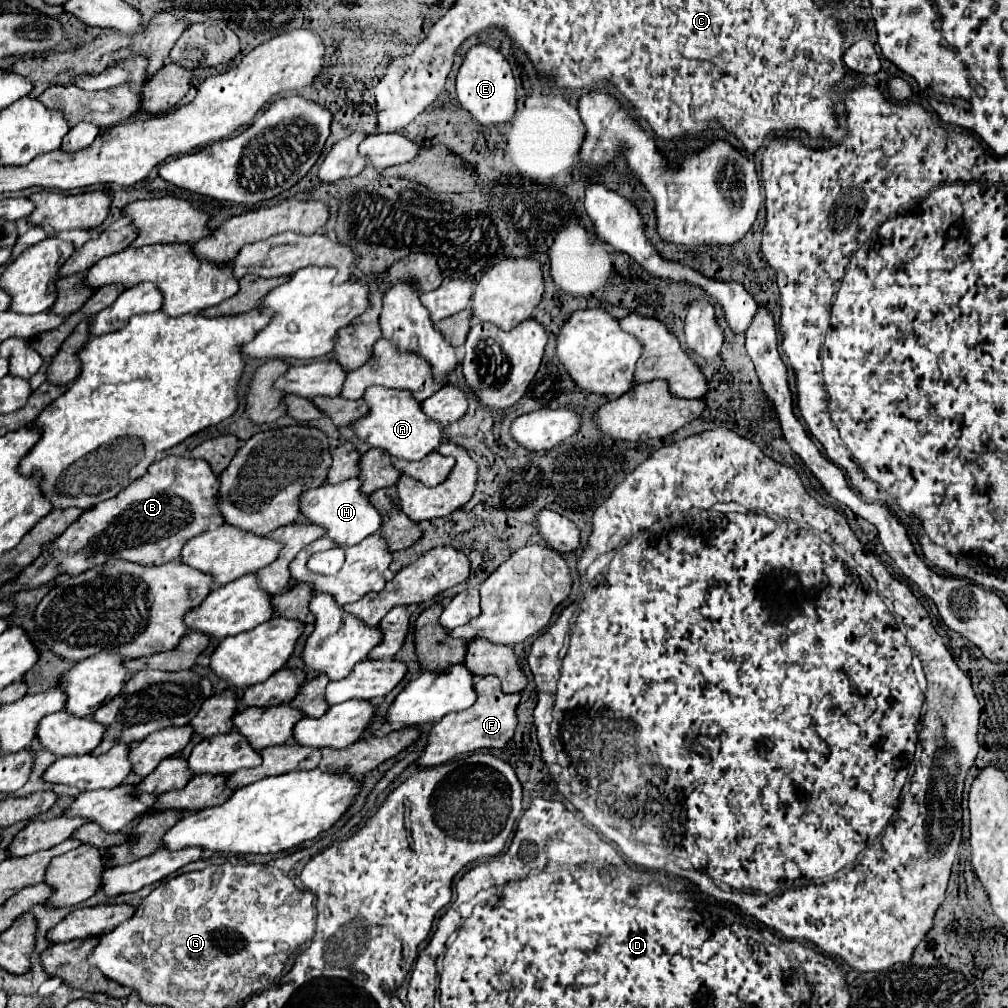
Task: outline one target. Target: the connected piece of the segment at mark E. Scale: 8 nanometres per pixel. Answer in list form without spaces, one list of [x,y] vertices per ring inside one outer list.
[[[476,44],[466,52],[466,56],[462,60],[462,66],[458,70],[458,76],[456,76],[456,92],[458,92],[458,102],[482,126],[490,126],[490,122],[502,124],[502,122],[508,122],[514,116],[516,82],[514,82],[512,68],[510,68],[508,60],[496,48],[490,48],[486,44]]]

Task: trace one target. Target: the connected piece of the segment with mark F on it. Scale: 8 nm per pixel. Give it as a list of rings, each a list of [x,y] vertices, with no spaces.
[[[476,676],[474,678],[476,694],[478,700],[474,706],[462,710],[462,712],[452,712],[446,714],[438,724],[434,724],[430,736],[428,736],[428,746],[424,754],[418,758],[418,766],[430,768],[430,766],[440,766],[454,756],[482,750],[482,748],[504,748],[516,732],[518,718],[516,718],[516,708],[520,704],[520,694],[504,694],[502,684],[496,676]]]

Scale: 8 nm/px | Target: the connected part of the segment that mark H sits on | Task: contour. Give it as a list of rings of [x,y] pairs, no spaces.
[[[358,478],[344,480],[340,484],[322,484],[300,496],[300,510],[312,524],[326,528],[326,534],[340,546],[352,546],[362,542],[366,536],[374,534],[382,526],[380,512],[370,504],[370,496],[360,490],[362,482]]]

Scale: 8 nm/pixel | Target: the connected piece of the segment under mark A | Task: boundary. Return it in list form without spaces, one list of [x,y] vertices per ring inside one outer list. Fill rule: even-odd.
[[[370,386],[364,394],[364,400],[370,406],[370,416],[354,422],[356,434],[374,448],[388,450],[396,458],[404,460],[422,460],[432,454],[438,444],[444,440],[444,428],[438,422],[430,420],[422,412],[422,404],[410,396],[406,390],[390,390],[384,386]]]

